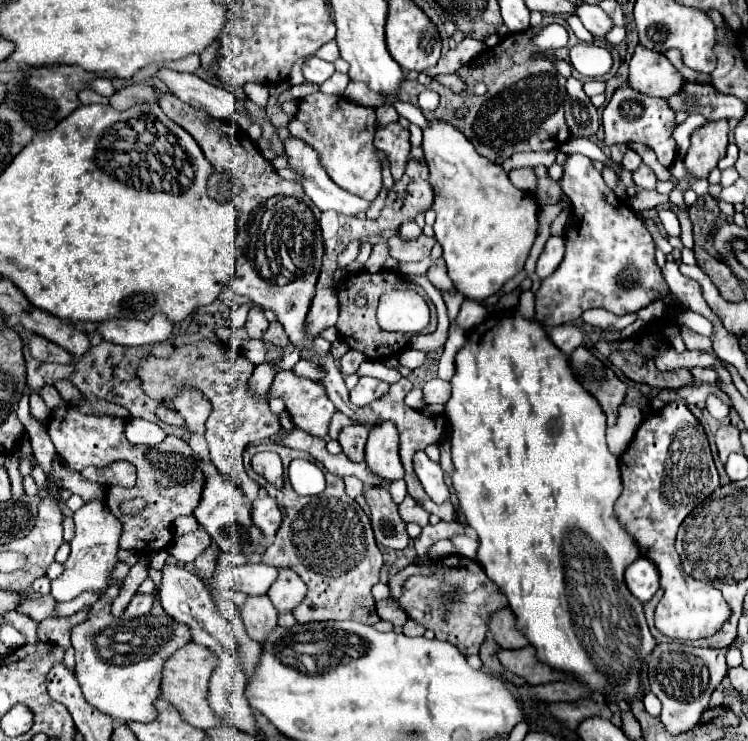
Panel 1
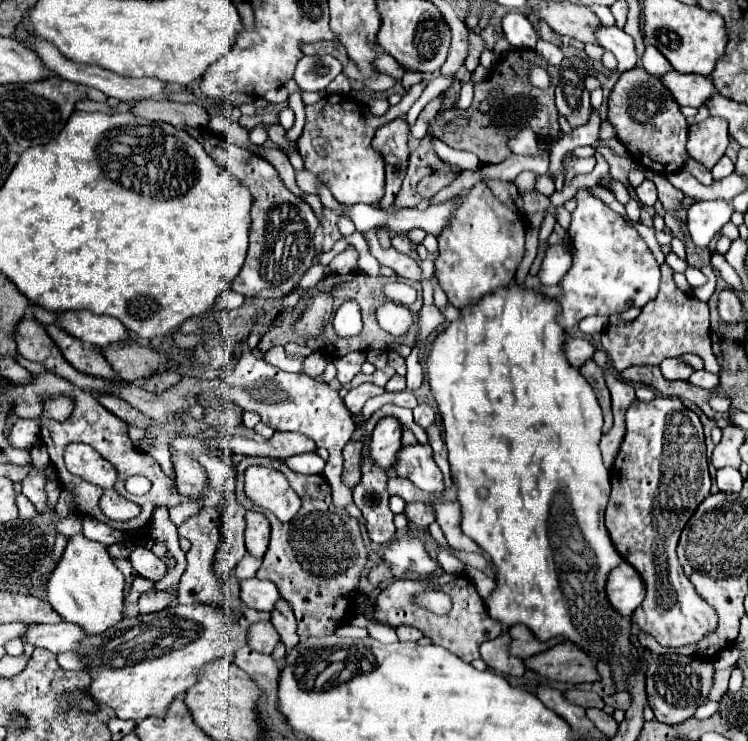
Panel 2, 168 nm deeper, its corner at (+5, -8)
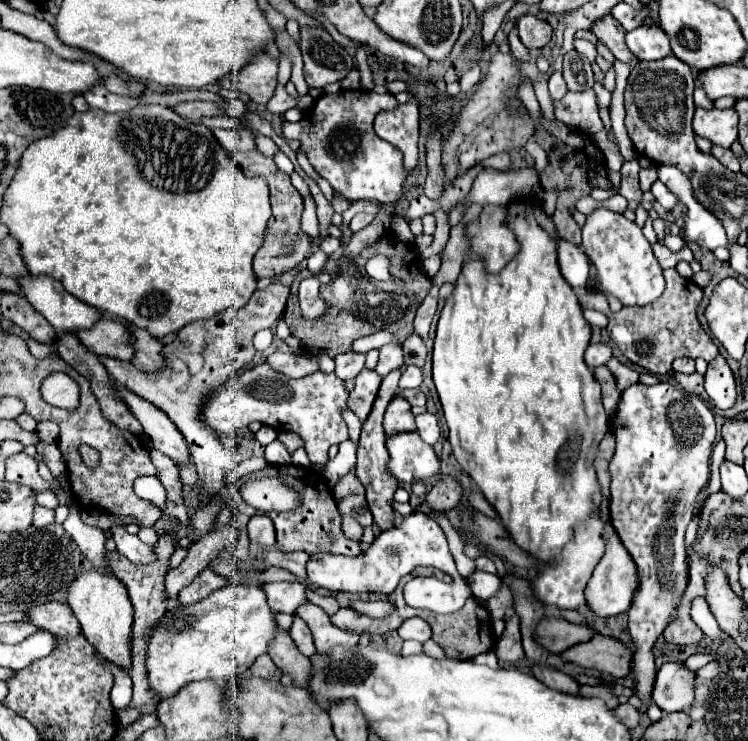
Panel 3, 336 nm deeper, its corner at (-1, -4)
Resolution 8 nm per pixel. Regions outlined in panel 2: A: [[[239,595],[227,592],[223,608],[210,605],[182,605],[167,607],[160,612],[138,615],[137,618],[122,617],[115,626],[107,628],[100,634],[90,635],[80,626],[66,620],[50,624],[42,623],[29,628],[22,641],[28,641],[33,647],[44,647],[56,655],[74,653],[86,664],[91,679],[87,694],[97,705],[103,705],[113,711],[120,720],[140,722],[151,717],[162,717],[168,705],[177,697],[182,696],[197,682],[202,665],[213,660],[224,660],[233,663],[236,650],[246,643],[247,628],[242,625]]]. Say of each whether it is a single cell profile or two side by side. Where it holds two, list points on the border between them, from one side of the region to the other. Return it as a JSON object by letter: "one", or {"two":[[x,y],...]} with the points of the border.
{"A":"one"}

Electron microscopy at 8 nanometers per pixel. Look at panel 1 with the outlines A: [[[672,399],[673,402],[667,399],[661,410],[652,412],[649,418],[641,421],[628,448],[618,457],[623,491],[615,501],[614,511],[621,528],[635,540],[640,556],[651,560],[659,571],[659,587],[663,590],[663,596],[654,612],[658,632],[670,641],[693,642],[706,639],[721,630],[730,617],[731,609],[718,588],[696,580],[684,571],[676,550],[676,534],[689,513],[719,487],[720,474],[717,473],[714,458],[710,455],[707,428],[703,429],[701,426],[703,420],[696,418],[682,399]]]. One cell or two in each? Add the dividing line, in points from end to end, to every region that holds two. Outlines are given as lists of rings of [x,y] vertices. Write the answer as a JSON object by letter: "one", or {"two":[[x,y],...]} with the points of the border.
{"A":"one"}

